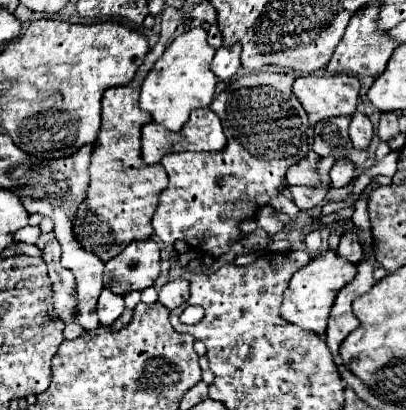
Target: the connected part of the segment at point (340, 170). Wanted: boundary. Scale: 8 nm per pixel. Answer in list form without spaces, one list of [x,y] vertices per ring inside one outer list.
[[[339,157],[337,161],[335,161],[335,165],[331,167],[331,185],[333,187],[345,187],[345,185],[349,185],[351,181],[353,181],[353,175],[355,173],[355,167],[353,167],[353,163],[351,163],[351,159],[349,157]]]

